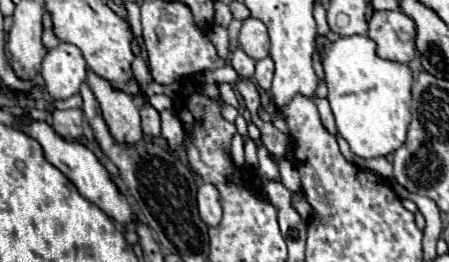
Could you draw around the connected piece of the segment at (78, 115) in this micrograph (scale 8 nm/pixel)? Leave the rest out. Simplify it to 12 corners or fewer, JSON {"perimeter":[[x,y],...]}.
{"perimeter":[[81,109],[53,111],[51,127],[67,141],[83,135]]}

